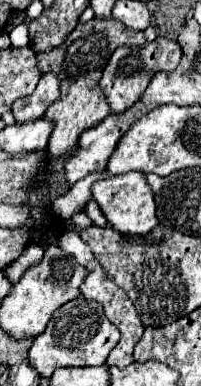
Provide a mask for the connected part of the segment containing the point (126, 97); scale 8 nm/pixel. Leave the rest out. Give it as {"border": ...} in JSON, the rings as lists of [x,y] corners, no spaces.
{"border":[[[157,37],[151,43],[145,43],[143,47],[119,47],[111,55],[109,63],[103,69],[103,77],[99,81],[101,91],[111,107],[113,115],[121,115],[127,109],[131,109],[143,95],[145,87],[149,85],[151,77],[159,71],[173,71],[181,61],[181,49],[177,41],[171,41],[167,37]]]}

